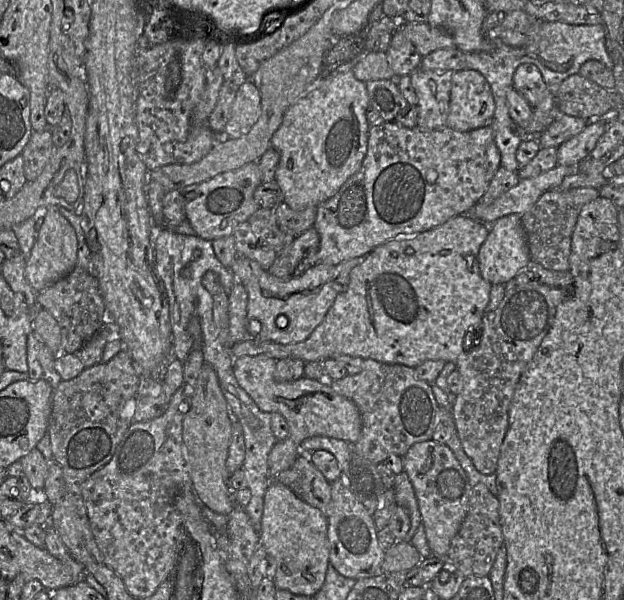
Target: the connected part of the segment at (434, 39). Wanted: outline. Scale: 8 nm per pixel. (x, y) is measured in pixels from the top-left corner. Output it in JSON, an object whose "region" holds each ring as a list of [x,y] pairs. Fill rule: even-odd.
{"region":[[[405,23],[403,34],[424,57],[439,49],[456,48],[452,36],[441,28],[434,28],[427,23]]]}

